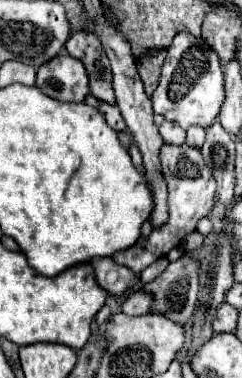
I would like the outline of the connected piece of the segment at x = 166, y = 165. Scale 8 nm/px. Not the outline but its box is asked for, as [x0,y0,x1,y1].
[112,145,216,273]

